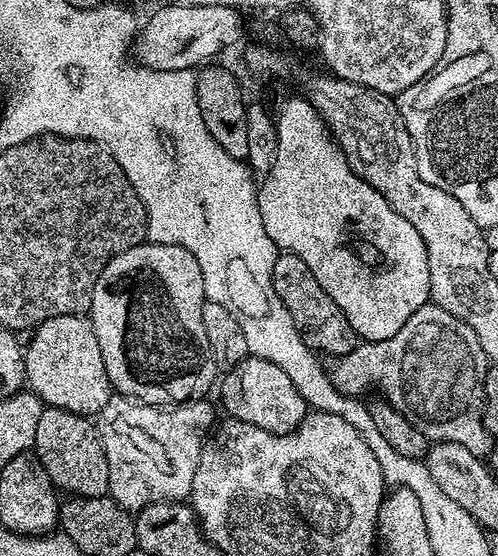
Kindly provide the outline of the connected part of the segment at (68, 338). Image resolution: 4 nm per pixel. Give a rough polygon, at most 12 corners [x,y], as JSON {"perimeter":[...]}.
{"perimeter":[[49,317],[23,360],[46,406],[98,416],[113,398],[90,318]]}

